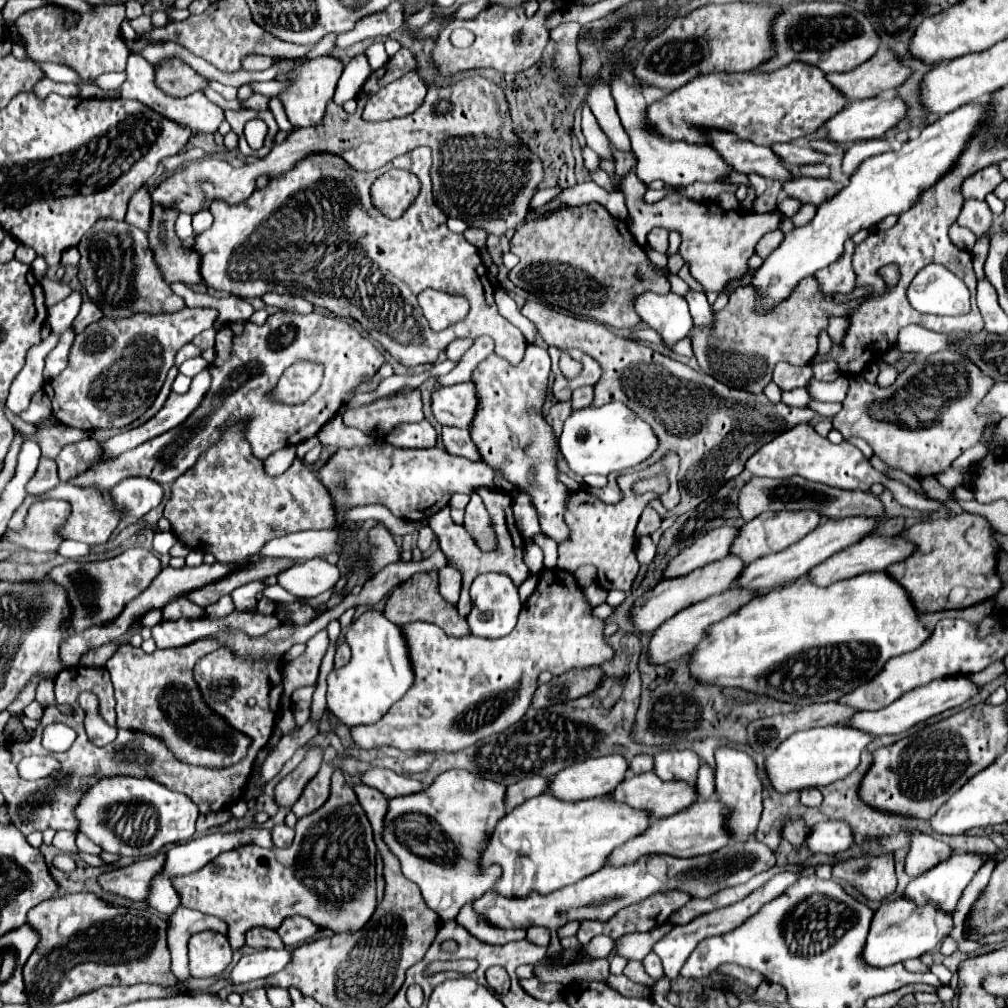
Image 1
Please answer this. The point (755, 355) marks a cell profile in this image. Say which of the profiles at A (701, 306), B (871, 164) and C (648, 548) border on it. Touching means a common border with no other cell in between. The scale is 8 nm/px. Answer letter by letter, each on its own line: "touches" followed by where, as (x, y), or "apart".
A: touches (706, 328)
B: touches (781, 301)
C: apart

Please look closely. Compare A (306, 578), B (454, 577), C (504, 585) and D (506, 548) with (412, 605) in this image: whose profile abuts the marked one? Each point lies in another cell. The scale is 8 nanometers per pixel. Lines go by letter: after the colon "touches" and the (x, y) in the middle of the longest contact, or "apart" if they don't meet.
A: apart
B: touches (441, 594)
C: touches (467, 625)
D: touches (459, 613)

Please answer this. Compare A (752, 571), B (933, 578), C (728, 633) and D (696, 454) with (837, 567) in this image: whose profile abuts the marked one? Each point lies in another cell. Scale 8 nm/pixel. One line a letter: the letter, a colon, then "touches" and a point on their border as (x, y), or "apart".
A: touches (833, 554)
B: touches (906, 556)
C: touches (841, 580)
D: apart

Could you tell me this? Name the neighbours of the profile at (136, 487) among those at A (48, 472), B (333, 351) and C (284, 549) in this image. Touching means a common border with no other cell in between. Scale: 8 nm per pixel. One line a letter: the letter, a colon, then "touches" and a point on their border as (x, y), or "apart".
A: apart
B: touches (138, 477)
C: apart

